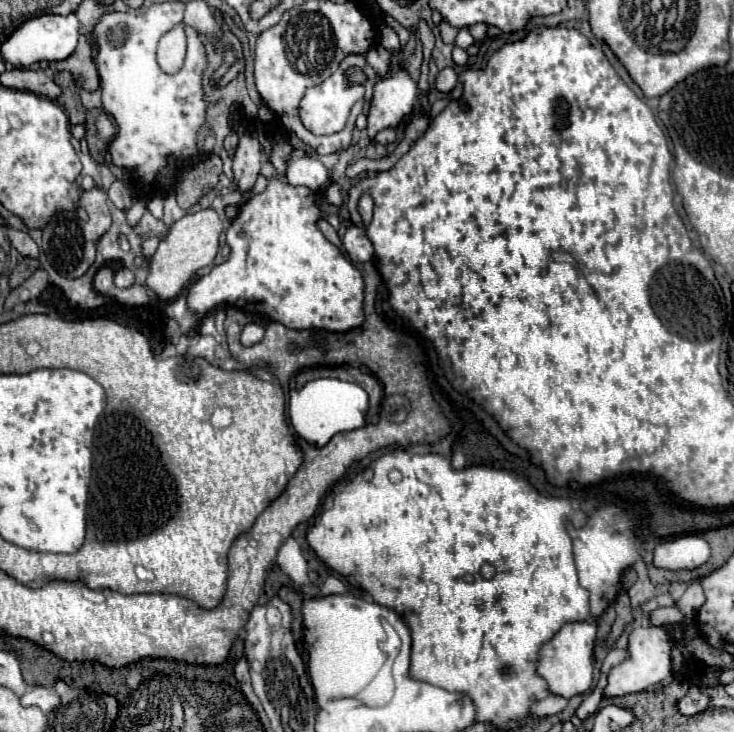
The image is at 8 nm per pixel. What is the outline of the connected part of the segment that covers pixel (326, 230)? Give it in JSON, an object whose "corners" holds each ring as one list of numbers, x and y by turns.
{"corners":[[320,219,318,221,318,229,322,231,322,235,330,241,330,243,334,243,334,245,340,245,340,239,338,239,338,233,334,231,334,227,326,221,326,219]]}

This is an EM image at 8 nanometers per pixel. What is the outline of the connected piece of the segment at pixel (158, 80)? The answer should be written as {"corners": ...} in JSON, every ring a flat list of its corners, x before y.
{"corners":[[160,3,146,11,104,15,96,25,98,73,104,111,116,119,118,133,110,143,114,165,128,169,134,179,152,185,156,173,170,159,184,161,198,153,196,133,204,125,202,73,206,69,204,45,192,27,186,27,188,53,178,73,166,75,156,61,156,47,164,33,182,23,184,3]]}

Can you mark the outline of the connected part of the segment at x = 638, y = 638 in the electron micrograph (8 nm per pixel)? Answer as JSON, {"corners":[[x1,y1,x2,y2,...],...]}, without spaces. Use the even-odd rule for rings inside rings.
{"corners":[[638,627,630,633,628,639,630,639,628,643,630,657,628,661,622,661,618,667,610,671,606,697,642,693,672,675,672,637,668,635,666,627]]}

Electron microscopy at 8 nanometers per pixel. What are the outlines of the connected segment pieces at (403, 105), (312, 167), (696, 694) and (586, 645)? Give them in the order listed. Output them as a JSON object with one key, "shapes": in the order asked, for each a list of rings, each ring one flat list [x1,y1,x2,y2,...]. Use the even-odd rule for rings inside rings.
{"shapes":[[[394,55,392,69,374,85,374,97,368,113,368,137,380,155,384,155,386,149,374,141,374,135,386,127,396,127,406,115,410,115,416,97,416,83,402,69,400,59]],[[294,149,294,153,288,159,286,177,290,185,304,185,312,191,320,191,330,179,330,171,318,159,306,155,300,149]],[[692,685,688,693,678,701,678,709,682,715,696,715,702,713,706,707,708,707,708,697,704,697,696,685]],[[568,623,564,625,552,641,548,641,540,649,540,661,538,661,538,673,548,681,550,691,554,695,562,695,566,699,586,693,592,687,592,651,594,651,594,639,596,639,596,627,590,623]]]}

